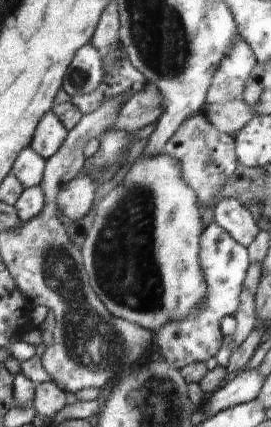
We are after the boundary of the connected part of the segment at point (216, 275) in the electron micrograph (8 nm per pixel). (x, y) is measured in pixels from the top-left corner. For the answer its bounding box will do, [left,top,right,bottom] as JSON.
[156,222,250,369]

